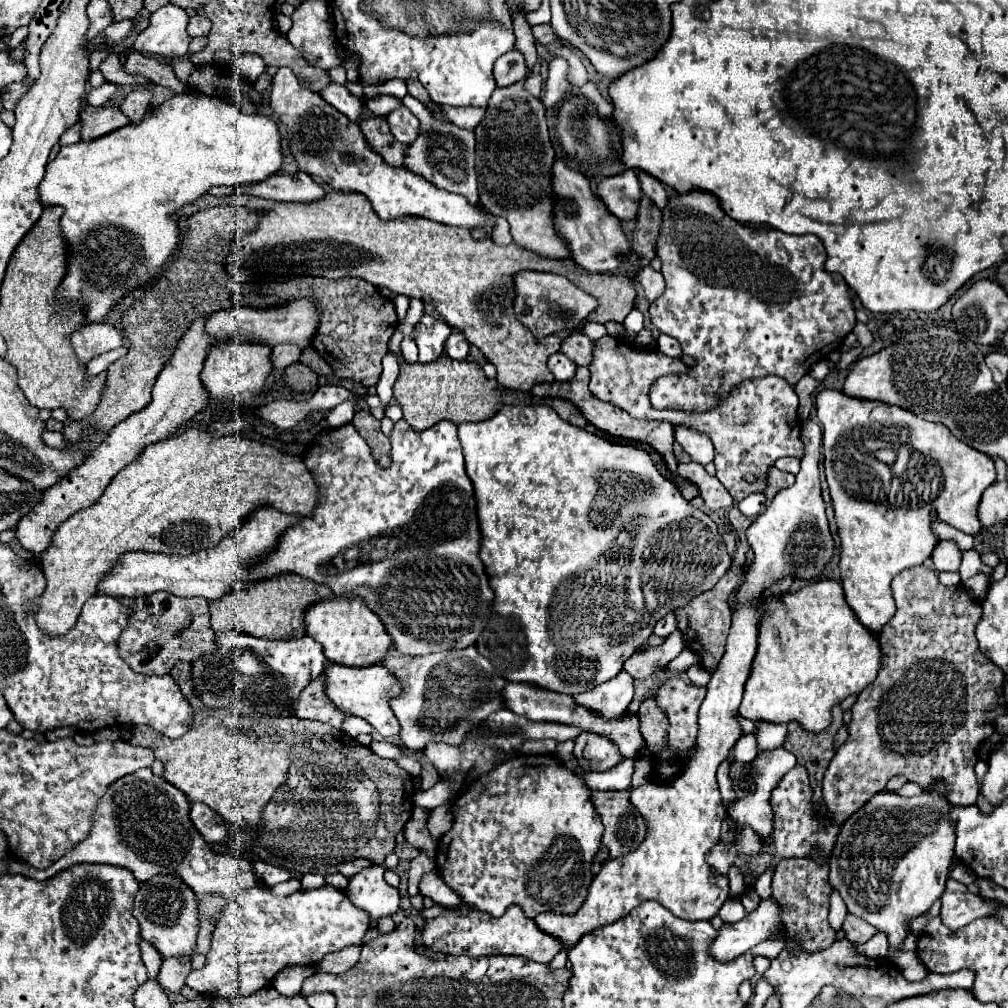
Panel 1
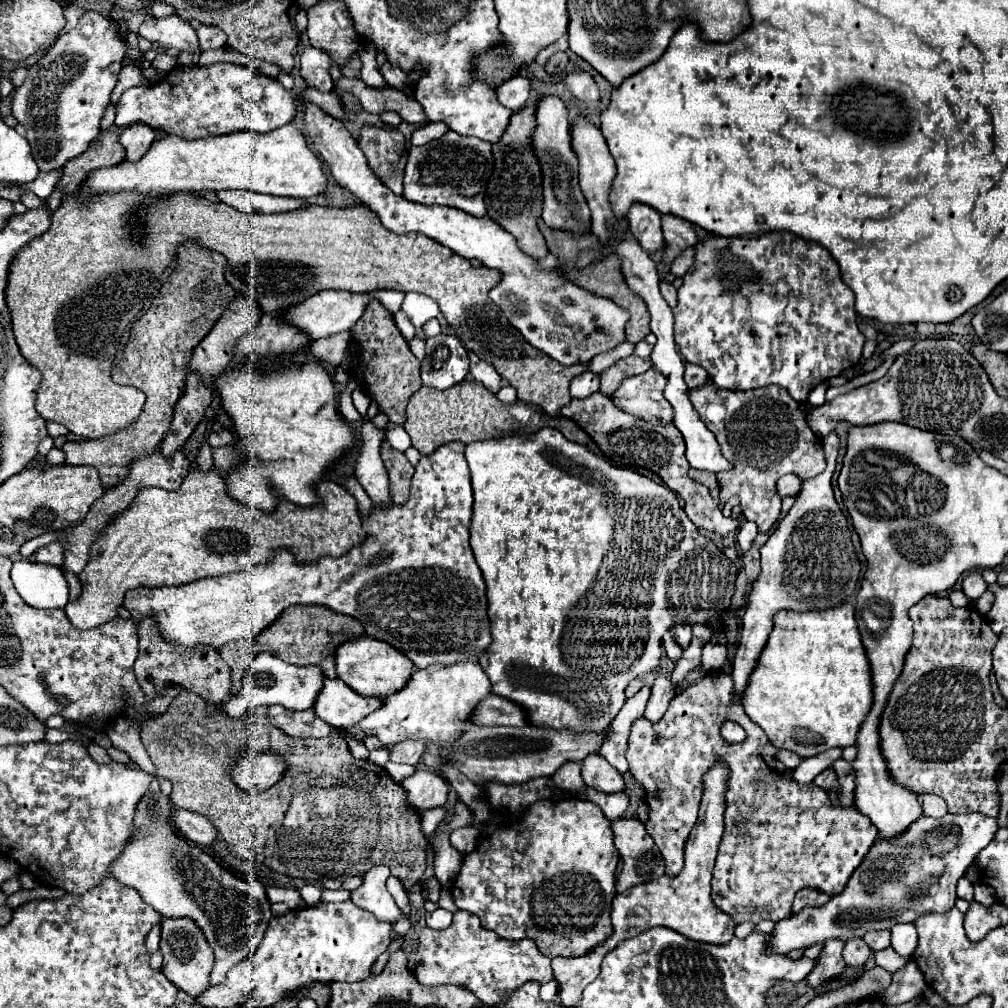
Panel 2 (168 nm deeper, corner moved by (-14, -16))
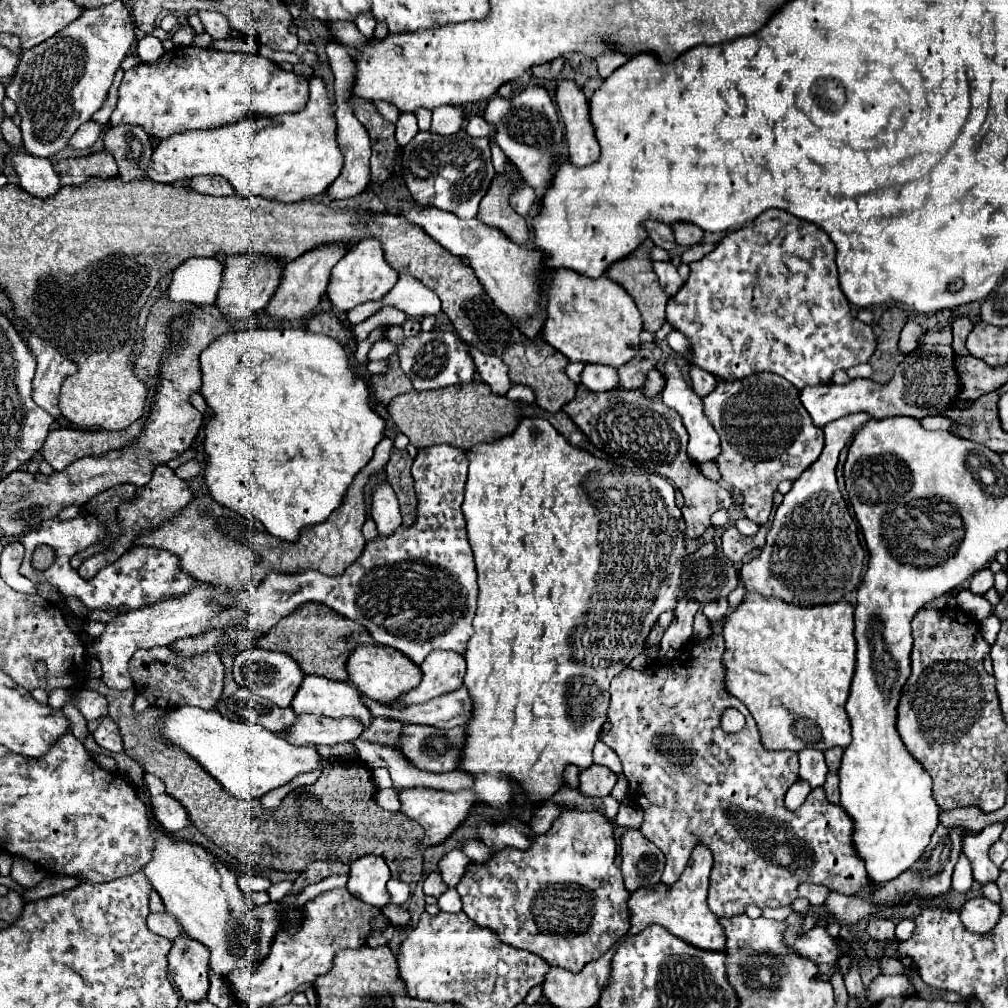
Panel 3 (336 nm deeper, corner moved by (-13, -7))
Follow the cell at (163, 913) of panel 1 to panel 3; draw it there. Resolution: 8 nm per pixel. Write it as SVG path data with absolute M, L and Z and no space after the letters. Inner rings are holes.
M181 933L169 951L169 975L185 1001L201 1001L209 991L209 949Z

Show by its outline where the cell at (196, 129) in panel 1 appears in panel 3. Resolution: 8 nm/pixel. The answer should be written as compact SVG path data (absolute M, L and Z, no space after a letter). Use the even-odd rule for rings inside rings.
M319 75L309 79L309 103L299 113L279 117L245 119L231 127L187 131L171 135L155 147L149 179L160 183L175 183L189 175L221 175L239 195L261 195L281 201L303 201L323 193L341 173L343 155L335 139L335 117L325 83Z

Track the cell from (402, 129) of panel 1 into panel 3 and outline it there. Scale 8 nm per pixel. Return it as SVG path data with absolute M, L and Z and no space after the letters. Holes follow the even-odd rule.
M439 107L433 111L431 133L453 135L463 127L463 111L459 107Z

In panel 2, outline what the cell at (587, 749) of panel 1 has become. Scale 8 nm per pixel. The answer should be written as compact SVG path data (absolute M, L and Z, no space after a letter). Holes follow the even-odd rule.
M592 754L584 760L582 780L586 786L590 786L598 792L612 794L612 792L624 790L624 778L618 774L618 770L614 766L608 764L608 760L604 760L598 754Z

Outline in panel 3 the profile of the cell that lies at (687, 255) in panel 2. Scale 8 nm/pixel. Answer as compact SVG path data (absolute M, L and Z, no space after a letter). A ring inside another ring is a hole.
M697 243L697 245L691 245L689 249L685 249L683 251L683 255L681 255L681 261L683 263L693 263L693 261L699 261L699 259L703 259L711 249L713 249L715 245L711 245L711 243Z

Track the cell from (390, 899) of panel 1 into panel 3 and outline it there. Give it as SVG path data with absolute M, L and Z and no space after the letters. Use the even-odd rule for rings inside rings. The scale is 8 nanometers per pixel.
M363 855L351 863L347 889L351 895L359 897L367 905L385 907L391 899L387 891L387 881L391 879L391 871L383 857L379 855Z

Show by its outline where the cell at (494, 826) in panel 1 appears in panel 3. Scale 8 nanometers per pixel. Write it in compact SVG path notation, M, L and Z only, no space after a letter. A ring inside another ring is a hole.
M563 809L551 829L537 835L531 847L505 847L491 855L487 863L471 863L457 885L463 901L463 911L481 927L499 933L503 943L537 953L547 963L581 971L581 967L601 957L629 931L627 899L629 891L623 885L619 867L615 867L617 845L613 839L613 823L599 811Z

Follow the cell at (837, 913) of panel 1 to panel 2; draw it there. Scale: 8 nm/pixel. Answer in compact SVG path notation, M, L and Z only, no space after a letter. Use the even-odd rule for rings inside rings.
M852 938L844 946L844 960L854 970L862 970L870 960L870 956L872 956L872 950L862 938Z

